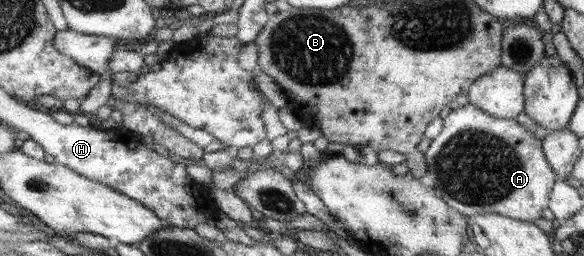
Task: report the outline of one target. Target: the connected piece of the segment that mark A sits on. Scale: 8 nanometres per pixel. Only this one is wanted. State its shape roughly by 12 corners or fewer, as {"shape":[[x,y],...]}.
{"shape":[[469,103],[427,149],[467,217],[541,219],[559,179],[516,119]]}

